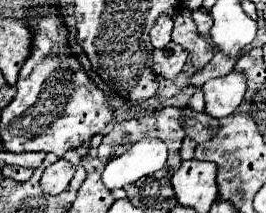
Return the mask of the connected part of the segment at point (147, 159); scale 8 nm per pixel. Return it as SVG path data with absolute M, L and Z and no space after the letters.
M141 139L123 155L111 159L103 171L103 183L109 189L127 187L141 177L153 175L167 161L167 145L161 139Z

